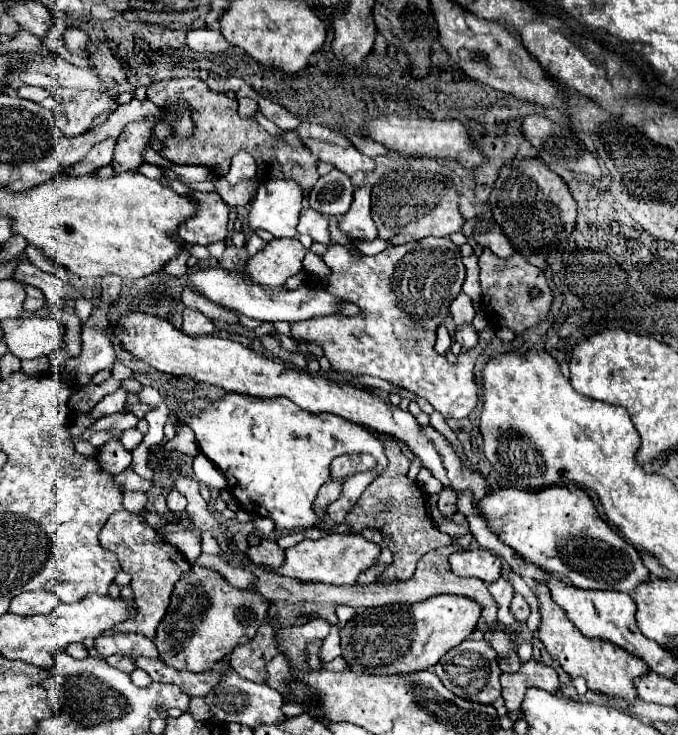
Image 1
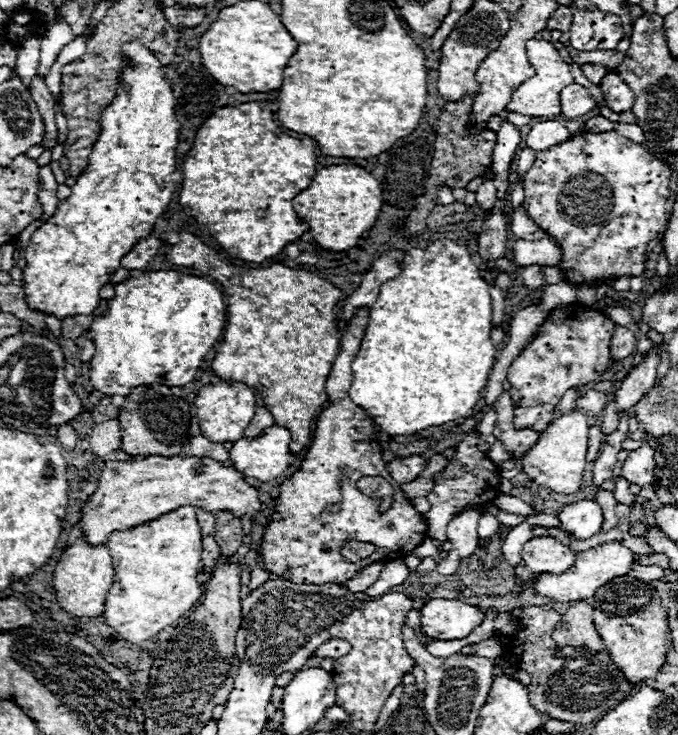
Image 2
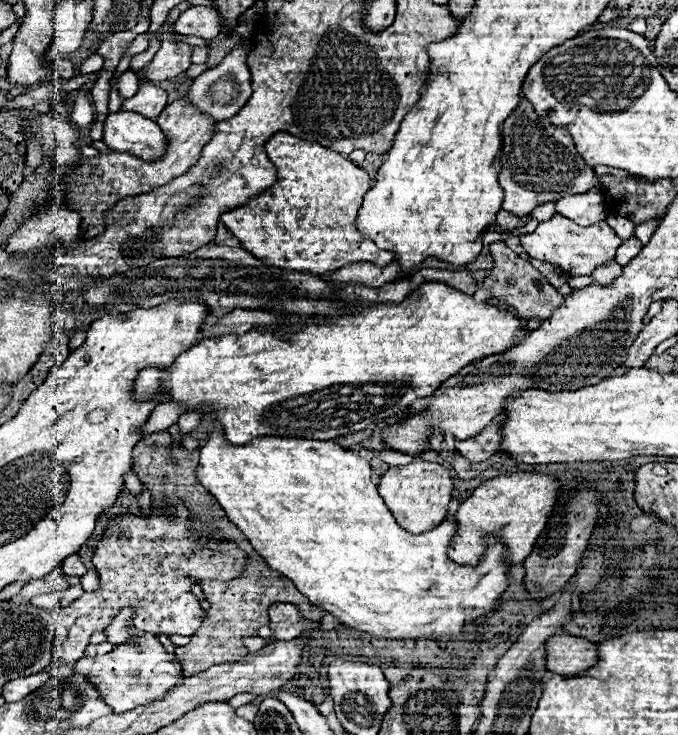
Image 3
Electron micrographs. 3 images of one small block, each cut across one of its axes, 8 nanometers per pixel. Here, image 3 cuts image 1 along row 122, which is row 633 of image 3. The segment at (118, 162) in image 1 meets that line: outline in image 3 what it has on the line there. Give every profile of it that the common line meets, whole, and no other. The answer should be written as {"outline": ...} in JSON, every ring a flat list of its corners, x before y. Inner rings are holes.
{"outline":[[130,624,130,638,124,644,114,646,112,652,104,656,84,656,74,664,74,674,84,676,90,684,96,686,102,700,112,708,114,714,128,712,138,706,148,706,156,700,162,700,168,690,180,686,184,676,176,658,166,652,154,634,140,632]]}

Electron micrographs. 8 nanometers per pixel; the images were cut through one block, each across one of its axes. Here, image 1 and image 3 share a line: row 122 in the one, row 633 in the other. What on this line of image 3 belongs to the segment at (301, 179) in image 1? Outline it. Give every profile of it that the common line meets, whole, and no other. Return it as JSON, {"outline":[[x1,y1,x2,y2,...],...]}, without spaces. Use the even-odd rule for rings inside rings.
{"outline":[[254,554,250,558,246,572,238,578,234,578,230,582,216,582,216,580,198,582,202,586,204,594,206,594,206,600,210,602,210,610,208,610,204,624,192,636,190,644,176,648,176,654,180,656,180,664,184,668,184,676,194,676,196,672,204,672,204,670,208,670,216,664,236,662,236,660,244,658,248,654,248,648,244,646,244,638,246,636,258,636,260,626,270,626,268,608,274,602,296,604,298,610,300,610,300,616,304,620,312,620,312,622,318,622,318,624,322,622,326,612,320,610,320,608,312,608,308,604,306,596,302,596,288,578,278,576,278,580,270,580,270,584,260,584,258,578,260,578,260,572,264,572,264,570,268,570,264,560,258,554]]}

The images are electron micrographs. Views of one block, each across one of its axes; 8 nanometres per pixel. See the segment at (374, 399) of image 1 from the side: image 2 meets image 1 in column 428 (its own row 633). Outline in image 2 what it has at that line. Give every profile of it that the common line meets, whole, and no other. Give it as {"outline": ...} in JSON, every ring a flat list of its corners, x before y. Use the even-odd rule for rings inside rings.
{"outline":[[428,600,420,614,422,630,434,640,462,640,484,620,478,606,460,600]]}

